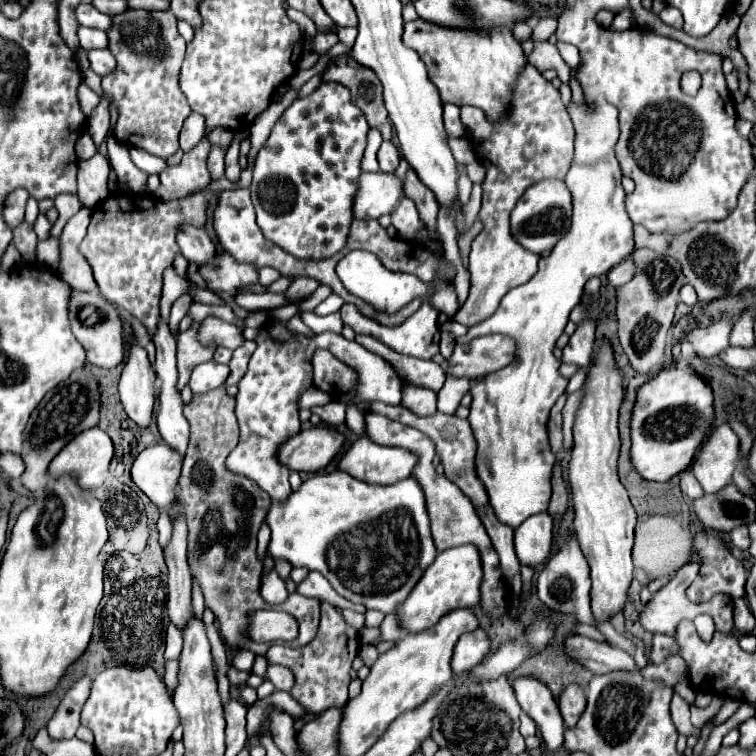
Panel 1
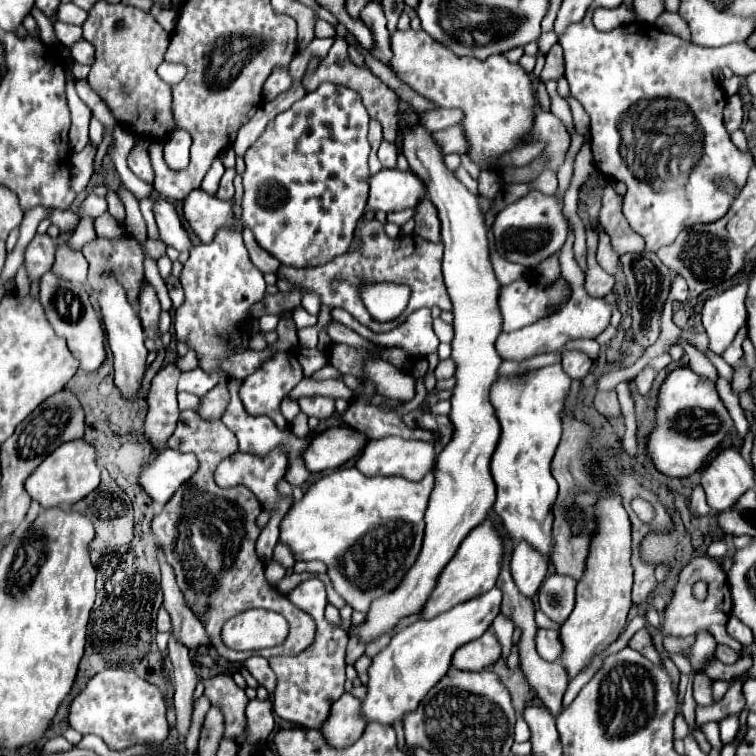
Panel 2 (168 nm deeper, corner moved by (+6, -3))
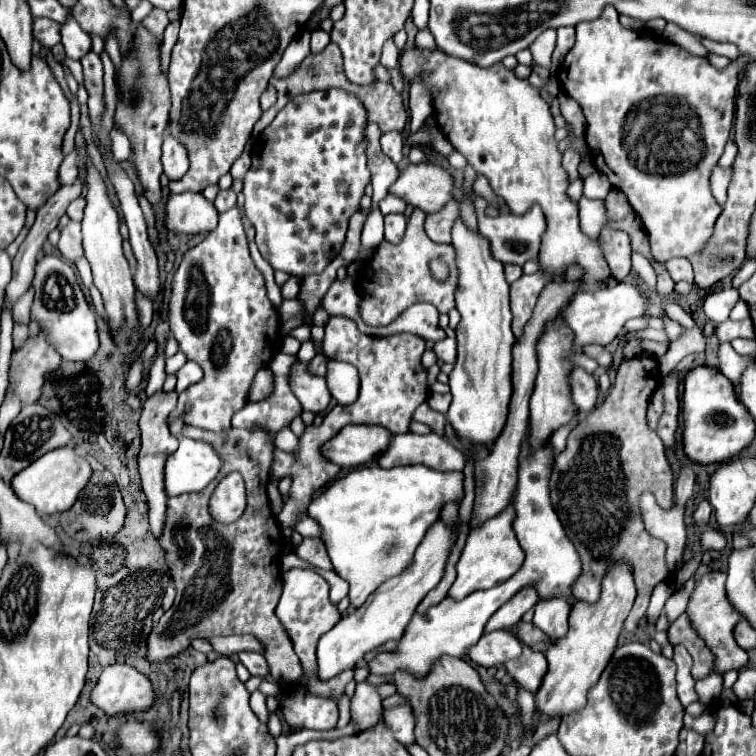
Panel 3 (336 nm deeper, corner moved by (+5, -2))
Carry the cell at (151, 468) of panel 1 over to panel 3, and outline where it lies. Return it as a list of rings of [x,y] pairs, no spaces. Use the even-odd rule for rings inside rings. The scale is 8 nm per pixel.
[[[181,439],[179,449],[171,453],[165,465],[165,493],[175,497],[181,493],[201,491],[221,469],[219,455],[205,441]]]

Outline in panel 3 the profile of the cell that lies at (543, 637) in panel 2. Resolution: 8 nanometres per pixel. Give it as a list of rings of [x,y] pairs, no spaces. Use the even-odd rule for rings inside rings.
[[[521,621],[521,623],[519,623],[519,627],[517,627],[517,633],[519,633],[521,641],[525,641],[527,645],[545,643],[545,639],[547,639],[539,627],[535,627],[533,623],[525,623],[525,621]]]

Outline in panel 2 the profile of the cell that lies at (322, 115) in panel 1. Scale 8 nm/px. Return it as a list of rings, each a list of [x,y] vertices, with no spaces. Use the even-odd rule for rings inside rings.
[[[326,82],[268,122],[264,134],[248,148],[244,156],[246,170],[242,176],[242,222],[250,226],[256,242],[284,266],[322,266],[348,252],[356,222],[364,214],[370,190],[368,120],[368,112],[358,92]]]

